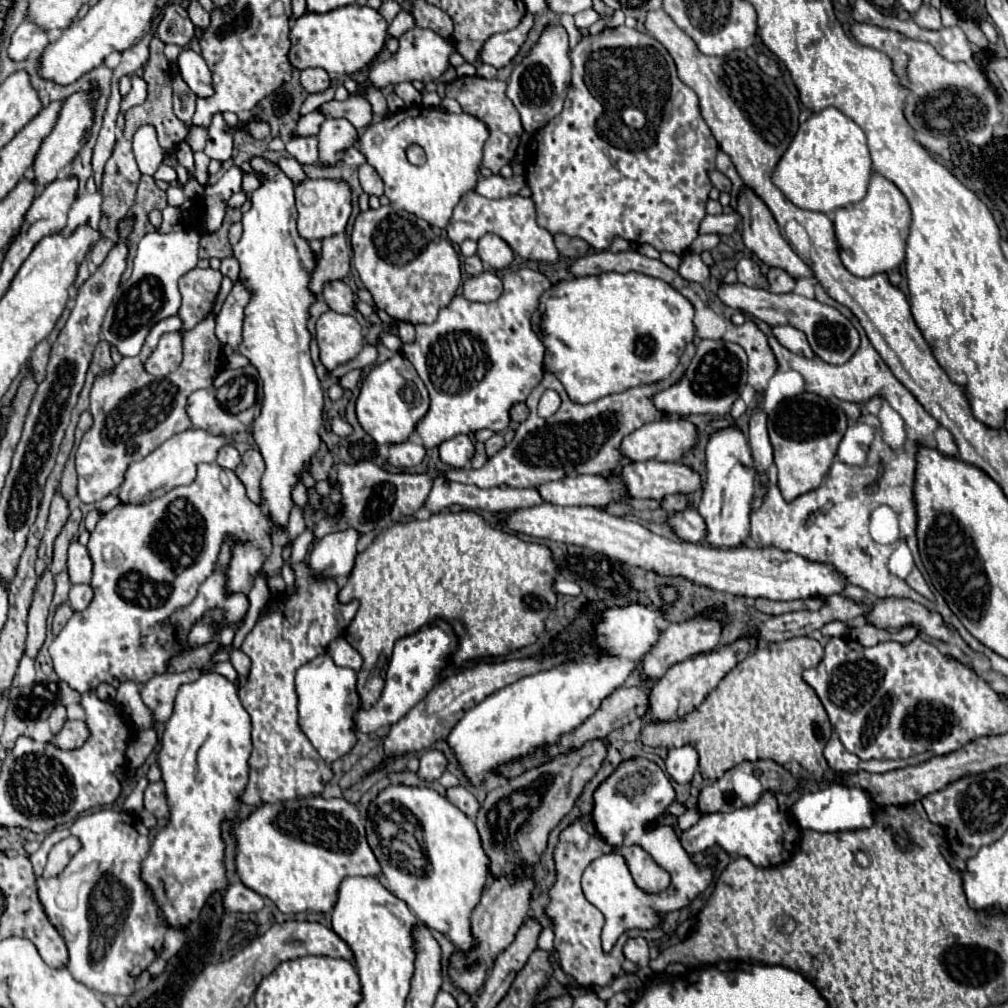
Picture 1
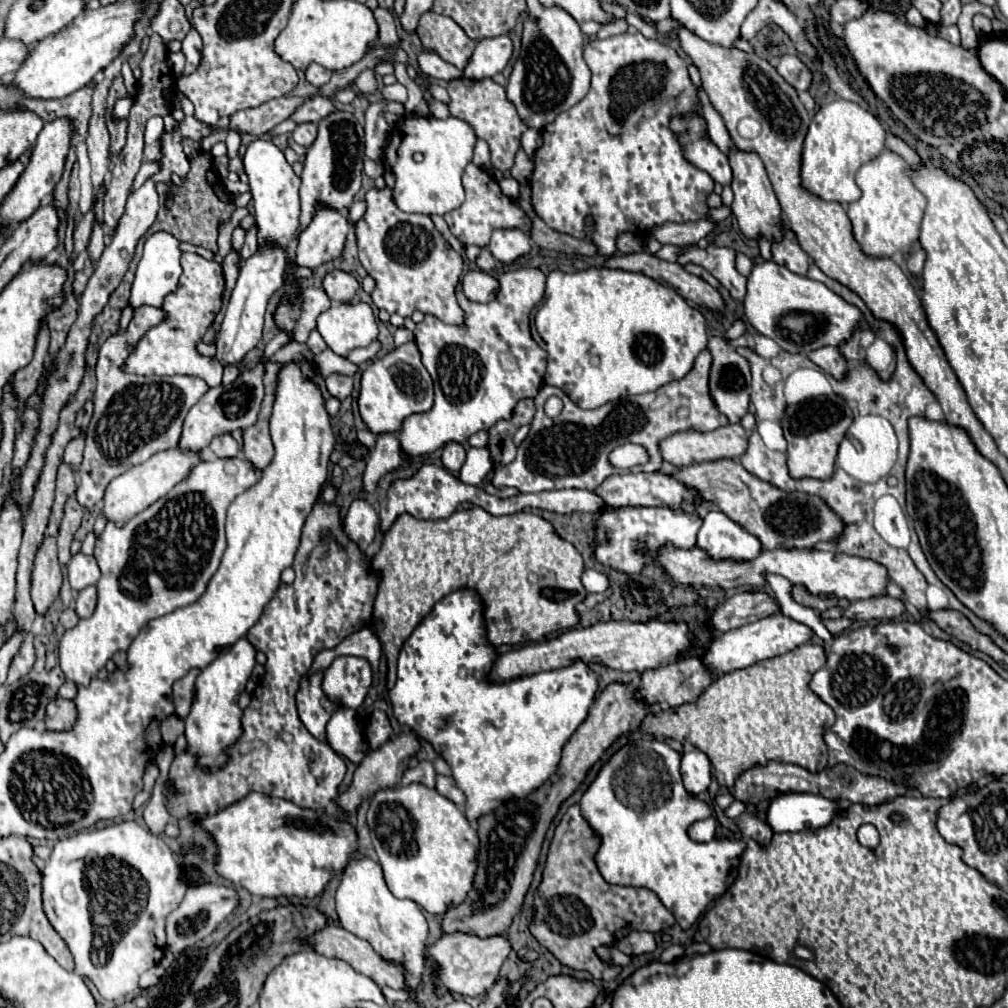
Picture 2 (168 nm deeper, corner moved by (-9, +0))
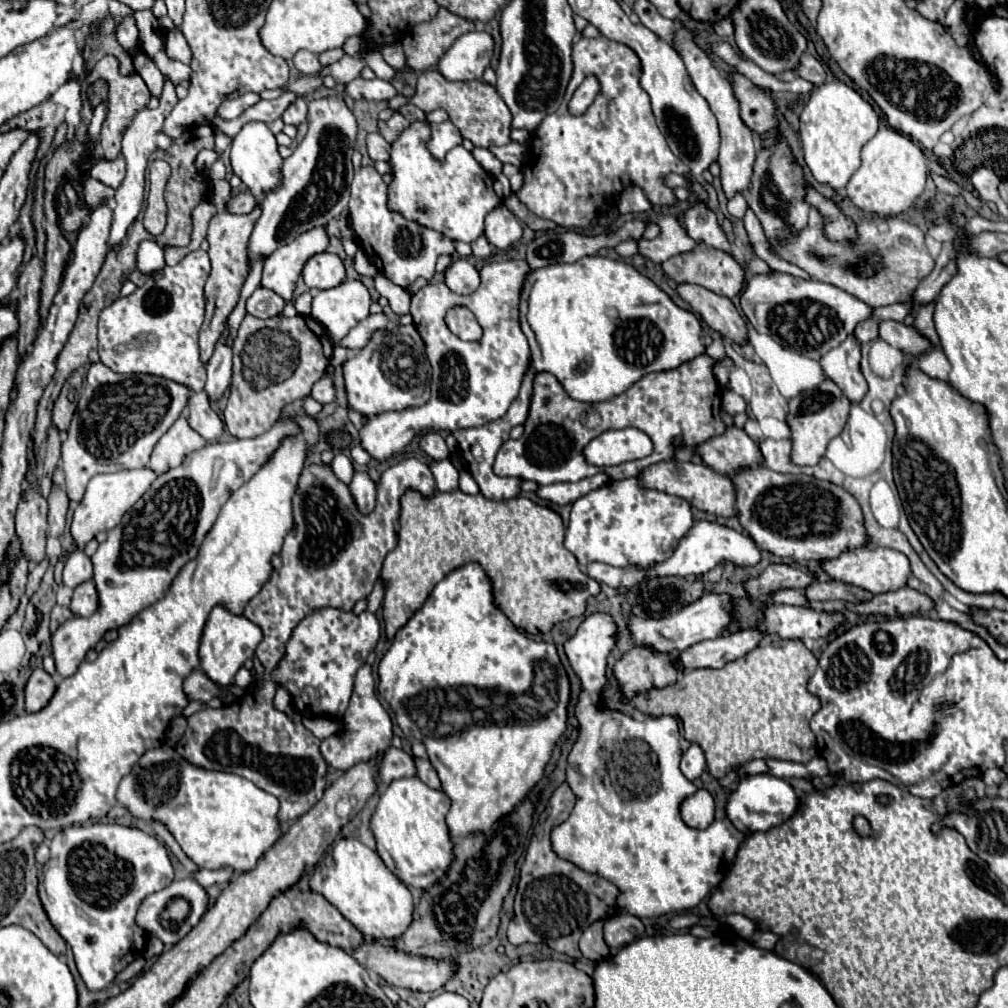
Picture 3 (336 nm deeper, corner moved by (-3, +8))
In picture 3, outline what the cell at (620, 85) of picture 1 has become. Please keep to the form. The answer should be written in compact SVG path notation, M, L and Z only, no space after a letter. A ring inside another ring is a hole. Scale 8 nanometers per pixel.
M581 38L573 44L573 74L565 98L557 112L549 114L545 122L533 132L529 162L523 166L525 182L517 192L525 204L539 218L553 220L567 230L581 230L591 226L591 218L603 212L619 198L619 192L629 186L639 186L651 204L673 206L675 196L663 184L665 174L677 172L691 178L689 168L669 150L665 138L653 122L649 110L649 96L639 86L641 62L633 50L619 42L599 38ZM595 74L601 82L601 94L583 116L571 116L567 102L585 76ZM607 106L605 124L599 118L601 108Z

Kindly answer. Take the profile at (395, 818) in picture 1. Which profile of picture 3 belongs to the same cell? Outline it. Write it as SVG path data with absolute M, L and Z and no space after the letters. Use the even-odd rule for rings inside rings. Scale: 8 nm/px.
M417 776L393 780L381 792L371 816L371 830L377 840L377 854L389 866L389 870L393 870L393 874L397 874L397 878L401 878L401 882L405 882L407 886L425 890L425 886L433 886L433 882L437 882L437 878L445 874L445 866L449 866L449 858L453 858L453 842L445 826L447 812L447 794L443 790L425 786Z

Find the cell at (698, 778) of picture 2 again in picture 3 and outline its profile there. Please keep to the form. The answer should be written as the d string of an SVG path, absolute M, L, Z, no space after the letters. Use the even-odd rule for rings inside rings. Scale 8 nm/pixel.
M691 744L681 758L681 772L689 780L697 780L706 769L706 759L703 750L697 744Z

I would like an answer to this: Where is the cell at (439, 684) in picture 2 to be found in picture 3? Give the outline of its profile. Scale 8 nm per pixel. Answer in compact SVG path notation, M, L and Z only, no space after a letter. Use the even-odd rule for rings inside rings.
M477 562L465 564L465 566L449 572L433 588L433 592L429 594L425 604L407 620L407 624L401 630L397 630L389 650L385 652L383 660L379 662L377 674L379 674L379 694L381 694L381 698L385 698L387 704L393 708L397 724L403 730L403 734L413 736L415 740L423 742L423 746L427 748L429 762L433 764L433 768L437 770L437 776L441 780L441 790L451 800L451 808L449 808L449 812L445 816L451 838L467 836L467 834L481 834L481 832L489 830L501 816L509 814L527 796L527 792L543 778L545 766L547 766L547 762L551 758L551 752L553 752L557 740L561 738L561 734L565 732L567 702L569 702L569 680L567 680L565 668L559 662L555 646L547 644L547 642L535 642L535 640L527 638L523 632L519 632L519 628L513 626L513 622L495 604L491 580L485 574L485 570L481 568L481 564L477 564ZM481 690L485 690L483 694L489 694L483 700L483 712L481 712ZM501 694L511 694L511 696L515 696L517 702L501 702Z

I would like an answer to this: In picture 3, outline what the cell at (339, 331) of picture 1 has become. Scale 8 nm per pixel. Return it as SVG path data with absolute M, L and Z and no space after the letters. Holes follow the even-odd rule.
M345 280L335 288L321 290L313 298L311 316L329 330L333 344L337 344L351 328L369 316L371 296L361 280Z

